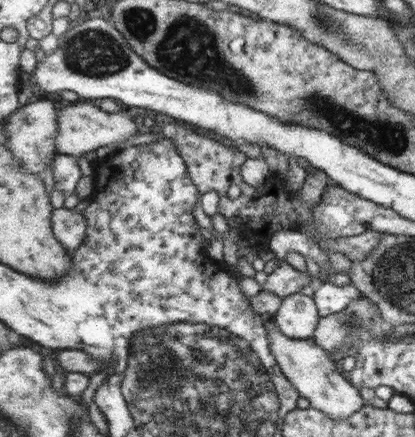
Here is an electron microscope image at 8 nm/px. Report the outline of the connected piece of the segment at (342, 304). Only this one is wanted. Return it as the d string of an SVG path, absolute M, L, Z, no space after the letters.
M331 282L315 287L314 300L321 318L337 314L351 305L360 293L351 285L337 286Z

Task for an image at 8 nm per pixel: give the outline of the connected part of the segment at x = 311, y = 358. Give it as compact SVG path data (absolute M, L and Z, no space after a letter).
M280 329L267 332L270 339L271 351L278 358L283 374L295 385L299 394L310 402L310 409L321 410L329 419L343 421L349 419L363 405L359 391L337 369L331 356L311 339L291 339L284 336Z

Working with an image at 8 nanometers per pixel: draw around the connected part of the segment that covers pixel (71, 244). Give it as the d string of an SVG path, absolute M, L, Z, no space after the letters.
M60 207L54 210L53 227L55 238L63 243L67 250L79 248L87 236L87 219L82 212L74 212L73 209Z

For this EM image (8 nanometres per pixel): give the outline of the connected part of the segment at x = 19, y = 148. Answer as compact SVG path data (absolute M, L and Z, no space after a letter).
M41 99L28 105L25 104L3 122L1 129L6 132L6 138L8 138L5 145L13 151L14 158L22 162L22 166L30 170L31 174L41 176L48 166L54 166L59 153L56 141L60 129L58 107L58 103Z

